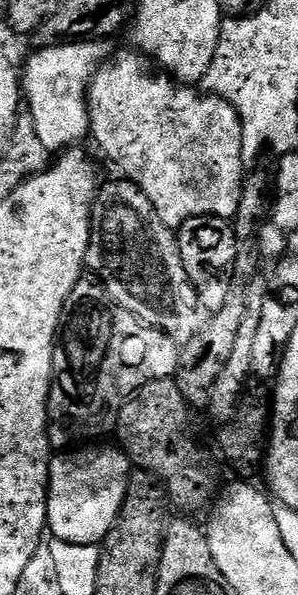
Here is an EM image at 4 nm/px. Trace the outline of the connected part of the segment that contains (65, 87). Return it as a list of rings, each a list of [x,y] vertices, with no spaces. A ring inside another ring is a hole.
[[[88,39],[82,43],[39,49],[28,59],[27,70],[22,70],[21,89],[25,94],[26,108],[33,119],[33,127],[37,127],[41,143],[45,143],[49,150],[66,151],[78,146],[83,136],[88,136],[91,118],[87,112],[87,91],[96,69],[108,56],[106,47],[98,43],[103,44]]]

